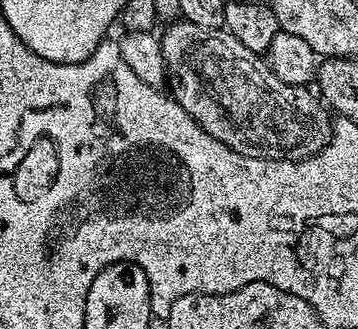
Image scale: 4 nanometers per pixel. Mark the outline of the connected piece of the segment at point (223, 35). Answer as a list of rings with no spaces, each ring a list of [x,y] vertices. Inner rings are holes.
[[[177,19],[169,22],[164,29],[161,30],[160,40],[169,92],[195,123],[212,135],[212,139],[237,153],[249,157],[270,157],[273,161],[301,161],[303,157],[319,153],[328,144],[332,117],[327,106],[313,92],[310,94],[307,86],[276,79],[265,60],[259,54],[248,51],[248,47],[244,47],[244,43],[226,32],[225,28],[205,29],[196,27],[196,23]]]

